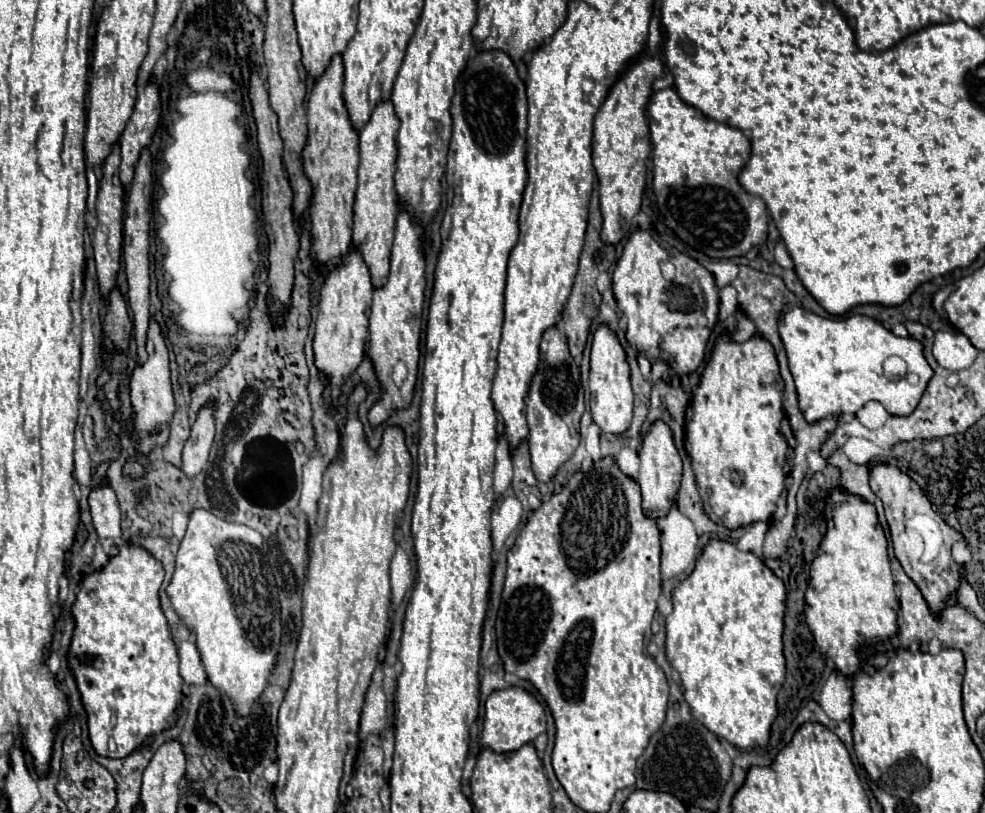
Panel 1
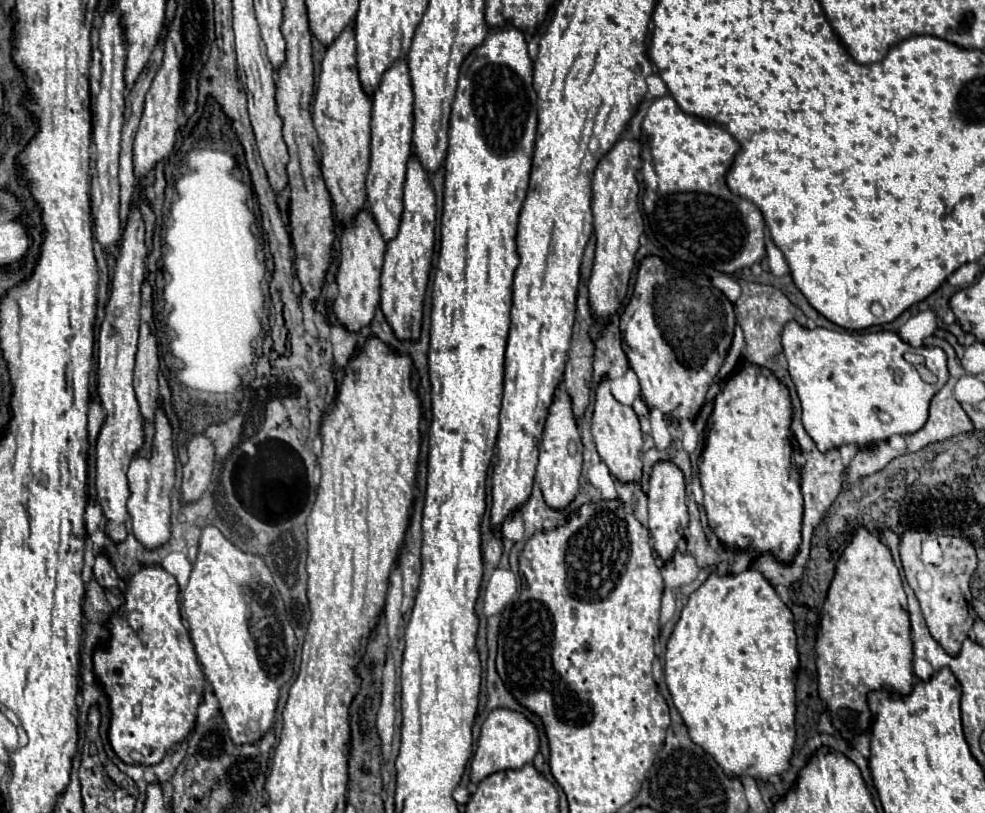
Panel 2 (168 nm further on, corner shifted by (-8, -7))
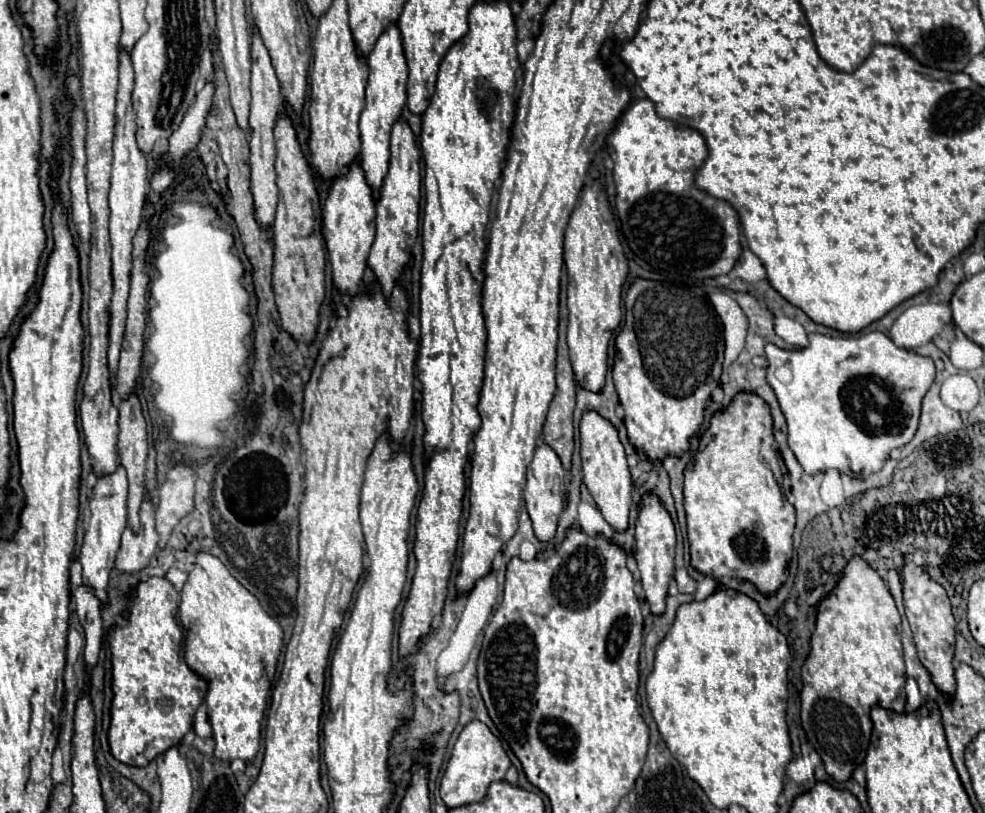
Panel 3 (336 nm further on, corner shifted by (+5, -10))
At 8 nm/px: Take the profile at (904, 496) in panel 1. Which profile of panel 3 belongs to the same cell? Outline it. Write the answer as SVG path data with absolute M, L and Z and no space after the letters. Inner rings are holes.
M907 556L905 566L901 568L903 580L903 598L905 598L905 614L909 626L913 630L915 646L921 664L929 672L933 684L941 690L941 694L953 698L955 694L955 676L953 676L953 652L955 652L955 618L951 614L951 602L947 592L941 584L933 582L921 566L911 562L913 558Z

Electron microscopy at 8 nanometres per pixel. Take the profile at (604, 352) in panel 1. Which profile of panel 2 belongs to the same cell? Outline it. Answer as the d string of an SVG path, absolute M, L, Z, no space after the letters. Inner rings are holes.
M604 377L596 389L596 405L594 405L594 419L592 419L592 437L600 459L608 465L612 475L618 481L640 481L642 461L640 461L640 447L642 447L642 431L638 417L630 405L622 405L614 399L610 391L610 379Z

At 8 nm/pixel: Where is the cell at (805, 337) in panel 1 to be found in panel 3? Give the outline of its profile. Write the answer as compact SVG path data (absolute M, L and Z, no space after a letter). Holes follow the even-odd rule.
M869 332L859 338L809 334L809 346L803 350L779 350L777 346L767 344L765 354L769 360L767 382L773 388L789 426L789 448L807 474L837 470L841 474L867 478L873 472L879 472L891 450L903 448L915 436L921 400L935 380L935 364L931 358L895 346L883 332ZM777 368L787 368L791 378L787 382L779 380L775 374Z

